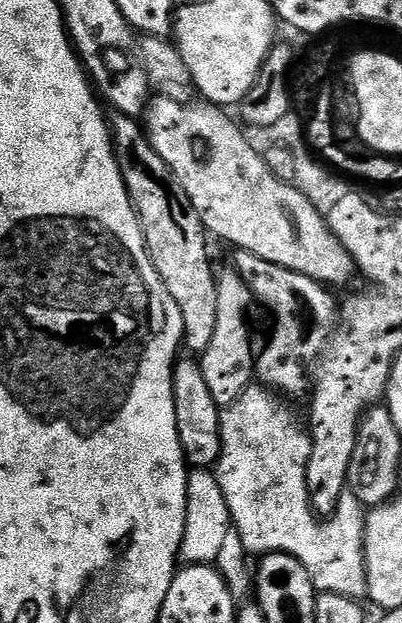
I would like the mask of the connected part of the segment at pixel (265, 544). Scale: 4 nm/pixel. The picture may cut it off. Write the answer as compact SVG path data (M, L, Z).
M252 386L241 394L241 398L237 398L237 402L222 409L219 418L221 454L213 471L221 486L225 506L229 506L232 529L241 538L249 554L284 552L297 558L297 562L307 568L316 593L332 592L359 600L367 596L367 567L363 557L363 535L367 525L365 506L348 490L341 494L337 510L333 510L331 516L320 518L315 515L307 493L311 438L304 425L303 428L299 425L298 418L282 402L274 391L263 386Z

